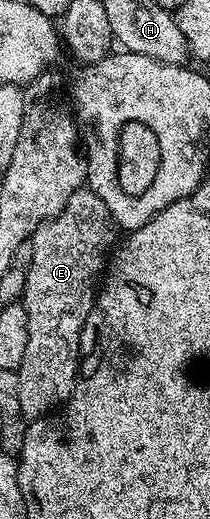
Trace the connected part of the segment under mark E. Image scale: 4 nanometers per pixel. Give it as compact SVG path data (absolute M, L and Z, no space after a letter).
M84 187L69 195L69 203L65 203L62 213L37 227L37 231L31 237L31 262L25 267L27 278L21 298L27 316L27 342L25 359L21 359L17 370L21 411L28 419L48 416L52 411L66 405L75 391L77 378L81 373L79 340L87 316L91 314L91 308L95 305L97 290L109 261L109 250L116 244L115 233L117 234L117 226L112 221L105 203L101 203L101 199L91 188Z

